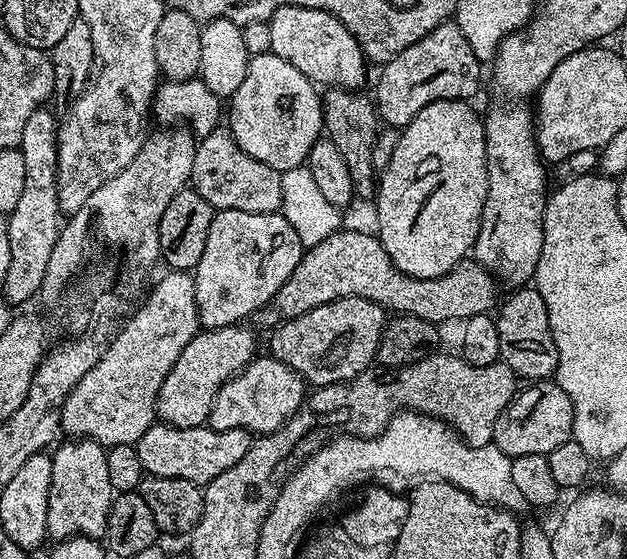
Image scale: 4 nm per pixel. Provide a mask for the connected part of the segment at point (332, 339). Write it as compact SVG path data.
M337 298L297 318L283 321L270 333L269 352L303 377L308 385L324 388L330 384L343 384L376 363L388 319L388 309L369 298Z

